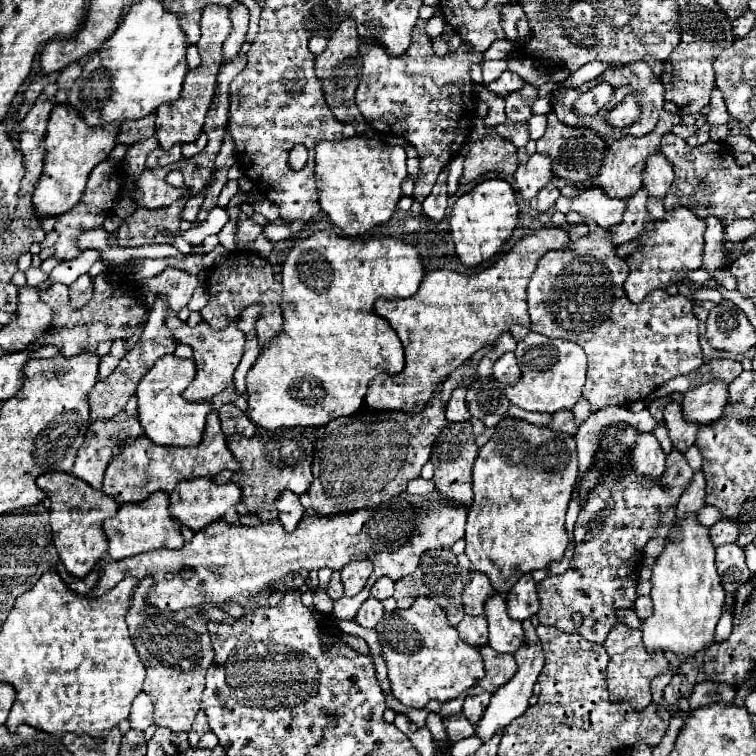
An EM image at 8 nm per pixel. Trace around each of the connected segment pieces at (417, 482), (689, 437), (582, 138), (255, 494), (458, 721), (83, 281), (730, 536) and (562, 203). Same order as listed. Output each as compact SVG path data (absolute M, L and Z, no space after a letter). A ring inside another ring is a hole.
M417 477L417 479L409 481L409 485L407 485L407 493L413 493L413 495L429 495L431 491L435 491L435 483L427 481L423 477Z
M671 401L665 405L665 427L667 427L667 433L671 437L673 449L677 449L681 453L685 453L695 443L695 435L699 429L697 425L683 421L681 405L677 401Z
M553 111L547 115L547 119L549 119L549 127L545 135L537 141L537 151L553 159L555 177L565 179L573 185L587 185L593 179L593 173L599 171L599 161L603 161L603 153L605 153L605 141L599 139L599 135L591 129L571 129L563 125Z
M287 427L277 431L263 431L255 433L253 437L243 437L239 433L227 437L227 447L231 449L233 457L241 463L237 473L217 475L215 483L233 481L241 487L241 497L253 501L275 501L281 491L291 489L297 495L303 495L311 485L311 457L313 457L313 443L309 443L315 431L307 427Z
M451 715L443 719L445 723L445 731L447 731L447 747L451 747L453 743L470 737L474 734L474 727L463 717L463 715Z
M89 274L81 275L77 281L73 281L69 285L69 301L73 309L83 309L89 301L91 301L91 293L93 293L93 279Z
M721 519L719 523L715 523L711 527L711 541L715 547L719 547L723 543L735 543L737 537L739 537L739 527L725 519Z
M587 187L579 189L577 197L559 197L555 209L559 213L581 213L589 221L607 229L611 223L621 223L621 213L627 209L627 205L625 199L611 199L601 189Z

